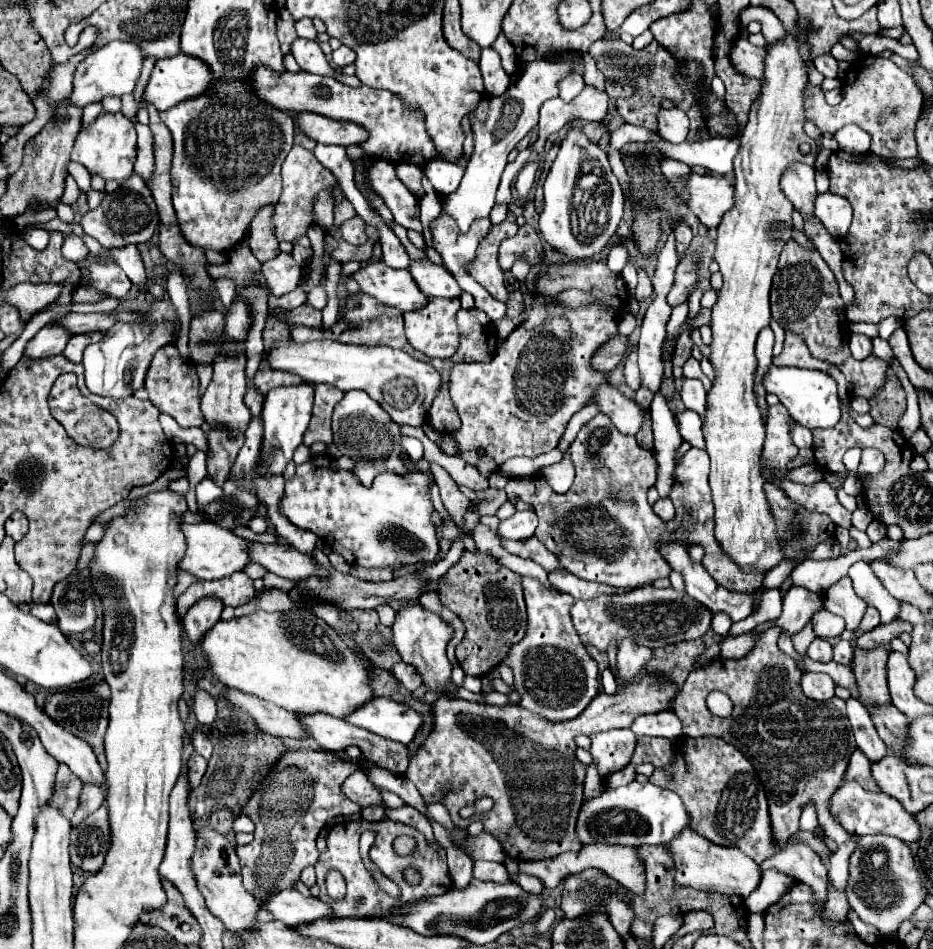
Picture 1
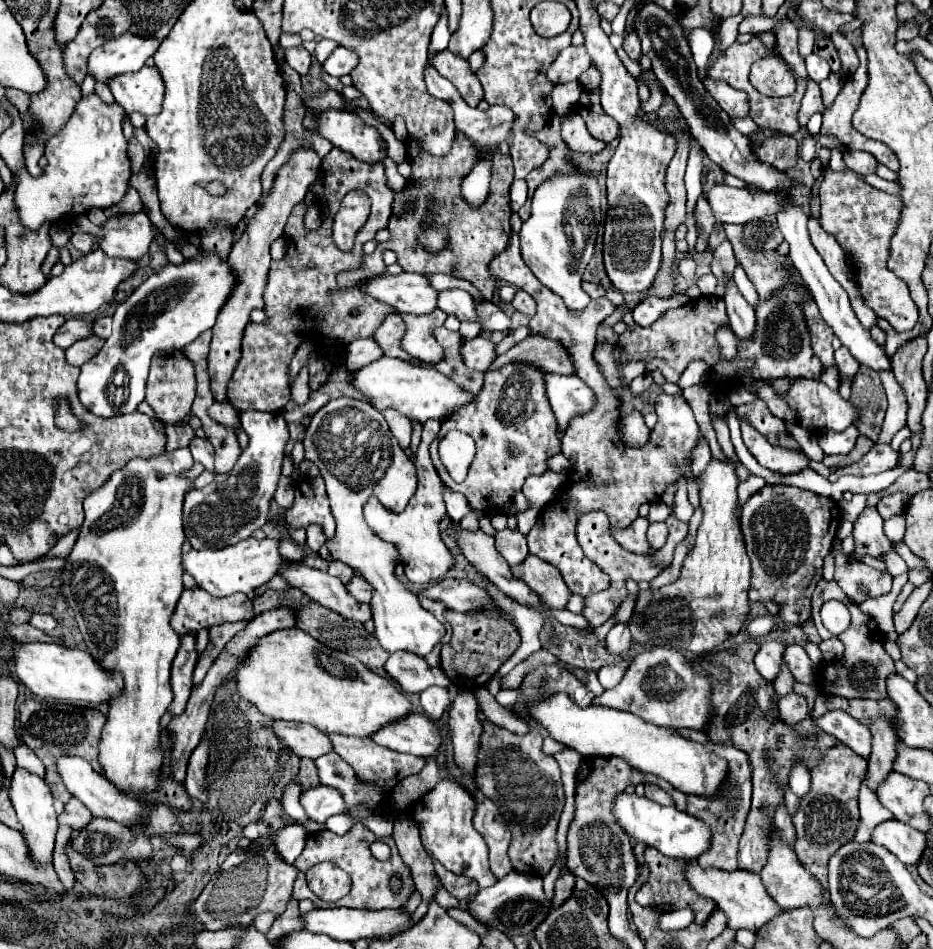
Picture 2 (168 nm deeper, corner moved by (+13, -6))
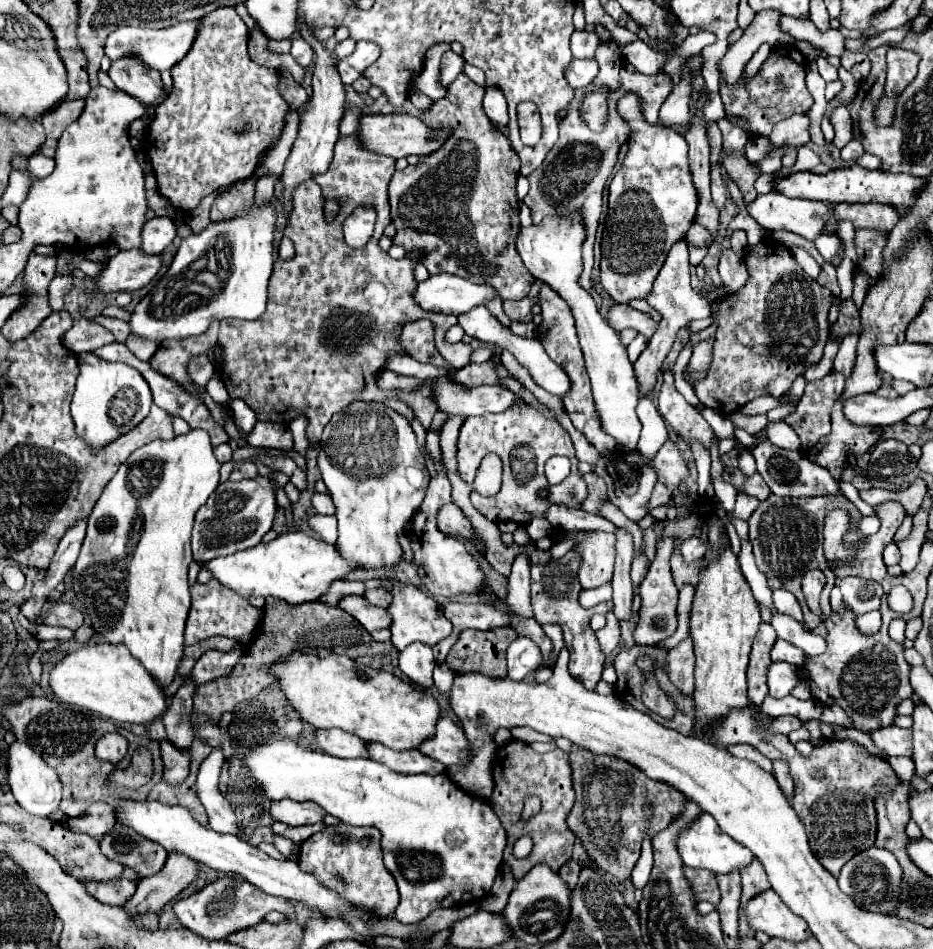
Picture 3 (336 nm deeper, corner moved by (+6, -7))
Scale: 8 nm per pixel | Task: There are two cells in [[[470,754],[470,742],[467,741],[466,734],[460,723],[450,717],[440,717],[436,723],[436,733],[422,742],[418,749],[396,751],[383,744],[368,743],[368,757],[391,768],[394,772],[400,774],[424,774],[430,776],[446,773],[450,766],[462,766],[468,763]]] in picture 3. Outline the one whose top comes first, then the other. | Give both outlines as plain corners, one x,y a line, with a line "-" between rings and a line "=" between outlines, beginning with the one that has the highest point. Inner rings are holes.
440,717
436,733
418,747
421,753
447,766
462,766
468,763
470,742
460,723
450,717
=
368,743
368,757
400,774
436,776
445,774
449,768
418,749
396,751
378,743

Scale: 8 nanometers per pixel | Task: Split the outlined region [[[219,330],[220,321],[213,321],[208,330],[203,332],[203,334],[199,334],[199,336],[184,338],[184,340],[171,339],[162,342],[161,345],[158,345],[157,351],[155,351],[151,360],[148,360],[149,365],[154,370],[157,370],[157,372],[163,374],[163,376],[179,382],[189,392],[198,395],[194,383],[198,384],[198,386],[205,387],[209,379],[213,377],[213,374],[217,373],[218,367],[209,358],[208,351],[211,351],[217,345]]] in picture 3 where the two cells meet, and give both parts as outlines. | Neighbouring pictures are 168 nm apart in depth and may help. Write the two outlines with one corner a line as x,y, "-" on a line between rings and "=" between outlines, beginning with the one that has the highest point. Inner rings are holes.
213,321
208,330
199,336
162,342
151,360
148,360
149,365
163,376
179,382
189,392
198,395
194,381
188,374
188,363
190,359
201,353
208,353
217,345
219,330
220,321
=
201,353
198,356
190,359
188,363
188,374
190,379
198,386
205,387
213,374
217,373
217,366
214,365
209,353

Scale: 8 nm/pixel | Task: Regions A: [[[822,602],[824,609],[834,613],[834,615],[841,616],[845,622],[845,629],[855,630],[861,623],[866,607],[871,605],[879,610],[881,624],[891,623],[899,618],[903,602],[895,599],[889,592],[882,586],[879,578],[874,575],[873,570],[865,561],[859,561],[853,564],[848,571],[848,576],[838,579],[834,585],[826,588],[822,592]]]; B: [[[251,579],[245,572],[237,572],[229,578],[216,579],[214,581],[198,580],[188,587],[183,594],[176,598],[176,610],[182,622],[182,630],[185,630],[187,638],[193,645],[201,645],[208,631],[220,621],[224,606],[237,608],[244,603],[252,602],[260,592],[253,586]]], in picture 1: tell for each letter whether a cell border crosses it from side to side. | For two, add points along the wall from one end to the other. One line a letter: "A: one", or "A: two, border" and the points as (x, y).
A: two, border (848, 575), (854, 591), (868, 604)
B: two, border (223, 606), (214, 597), (205, 597), (197, 601), (180, 618)

